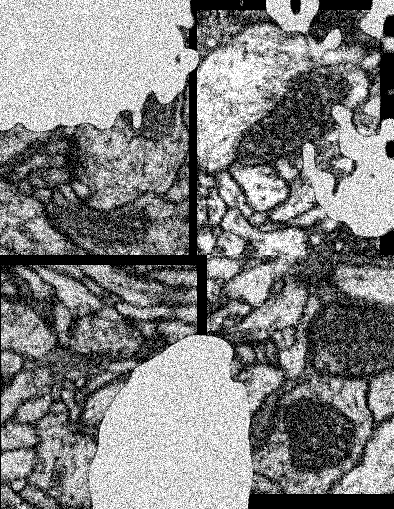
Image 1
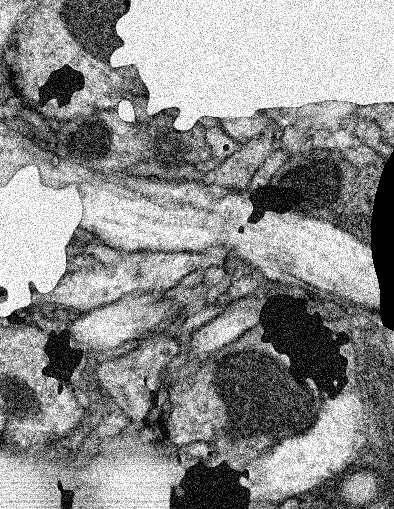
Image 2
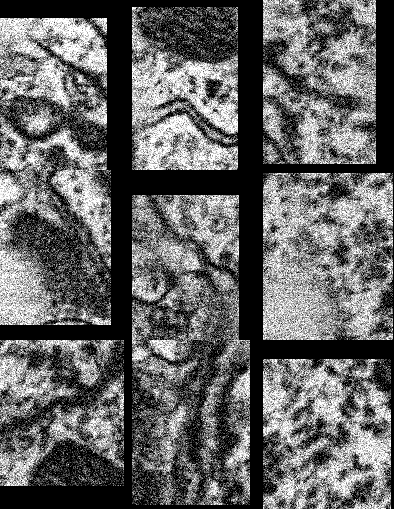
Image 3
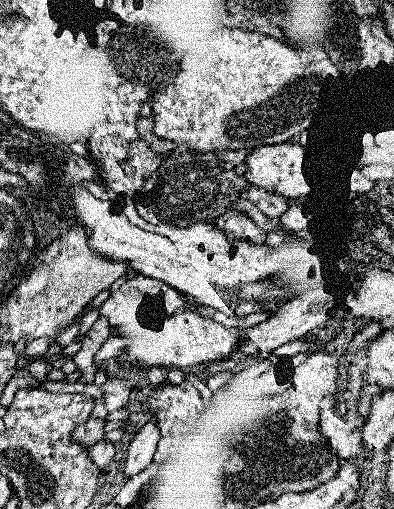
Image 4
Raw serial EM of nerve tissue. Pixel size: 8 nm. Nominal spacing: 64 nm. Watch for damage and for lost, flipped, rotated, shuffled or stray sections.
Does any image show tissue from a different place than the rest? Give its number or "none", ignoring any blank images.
3

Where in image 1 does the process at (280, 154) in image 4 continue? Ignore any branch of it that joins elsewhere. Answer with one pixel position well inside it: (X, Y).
(264, 189)

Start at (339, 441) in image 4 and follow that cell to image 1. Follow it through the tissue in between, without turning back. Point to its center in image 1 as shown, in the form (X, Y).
(388, 393)

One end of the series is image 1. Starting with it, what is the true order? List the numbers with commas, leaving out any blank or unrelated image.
1, 2, 4

